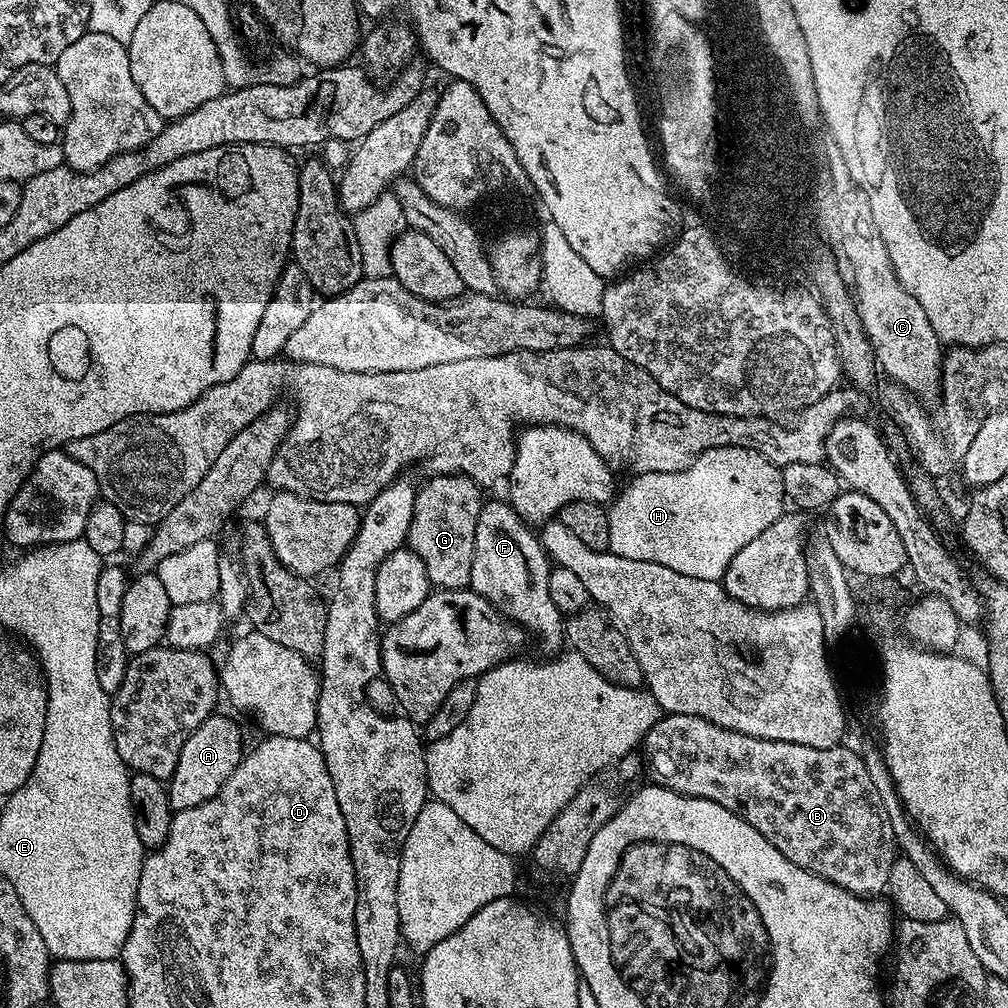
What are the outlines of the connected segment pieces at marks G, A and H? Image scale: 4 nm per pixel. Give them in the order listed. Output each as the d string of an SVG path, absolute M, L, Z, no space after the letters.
M438 476L422 483L416 490L414 518L410 518L407 547L426 566L426 574L437 589L468 588L470 566L474 558L474 526L482 503L481 485L468 476Z
M220 715L208 716L206 722L186 738L186 746L182 746L182 754L178 754L178 766L166 782L168 804L173 813L190 810L190 806L198 806L214 798L246 755L244 736L239 726L230 717Z
M711 448L682 470L651 472L632 476L629 481L607 505L610 522L608 551L622 558L634 558L638 562L658 562L658 566L670 566L670 570L678 570L678 574L686 574L690 578L723 581L730 558L734 558L742 546L758 538L766 526L773 524L786 512L781 469L752 448Z

